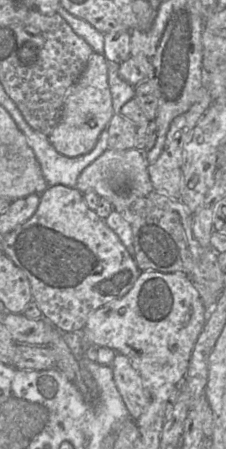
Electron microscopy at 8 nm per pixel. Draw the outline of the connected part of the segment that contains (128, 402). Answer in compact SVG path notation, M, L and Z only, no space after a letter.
M116 353L111 368L116 387L129 411L130 418L138 419L150 405L149 391L143 386L140 375L125 355Z

